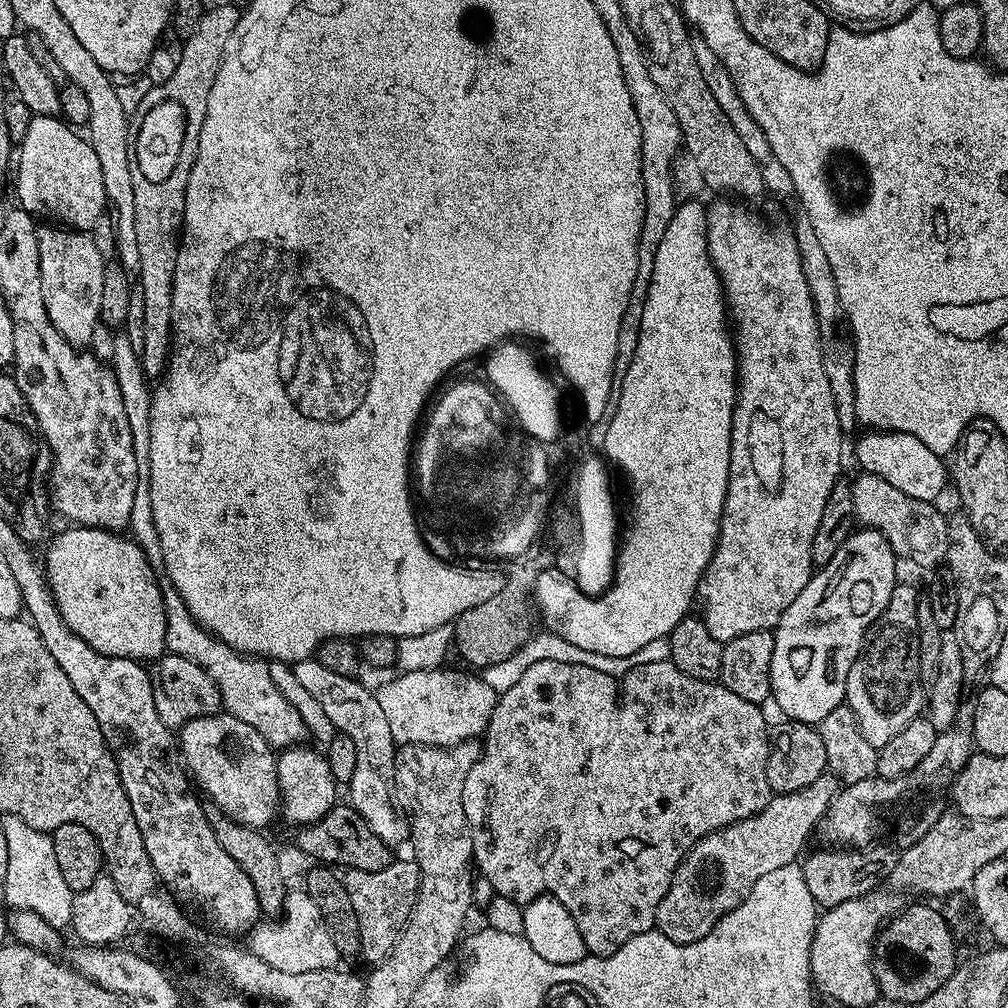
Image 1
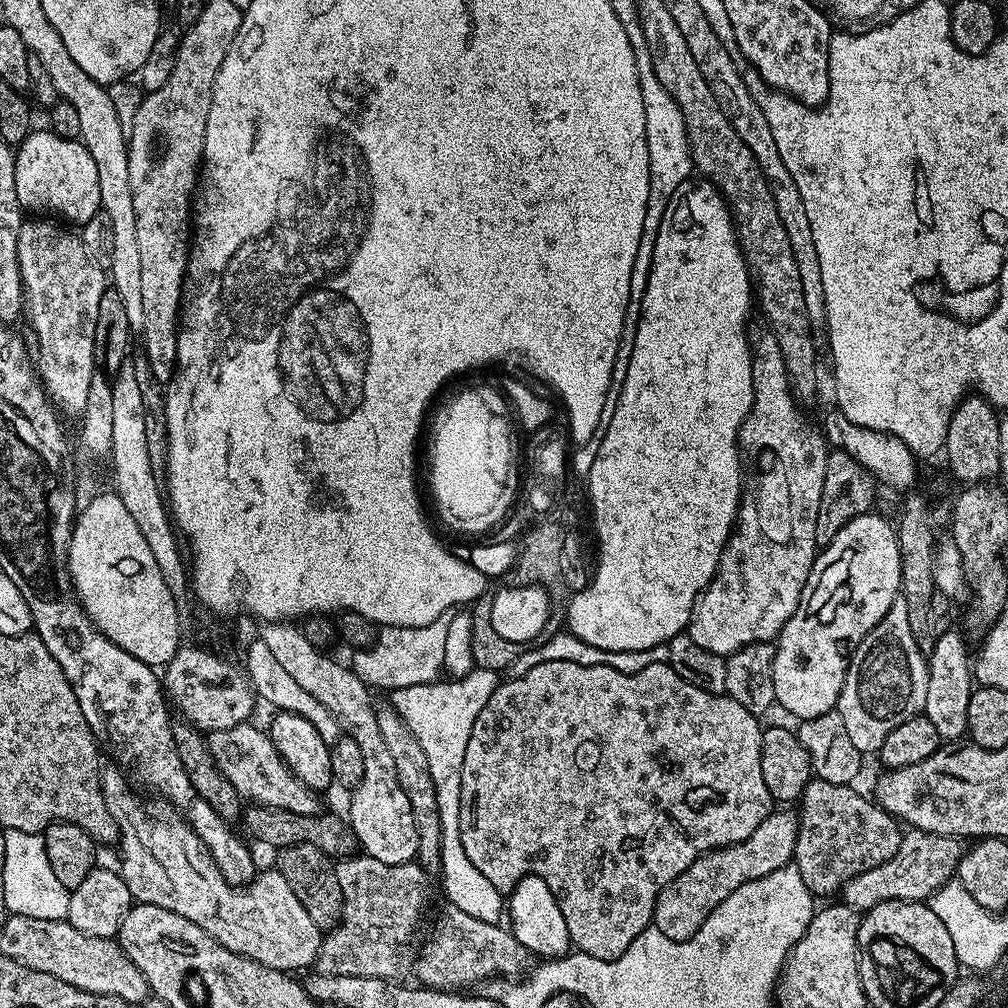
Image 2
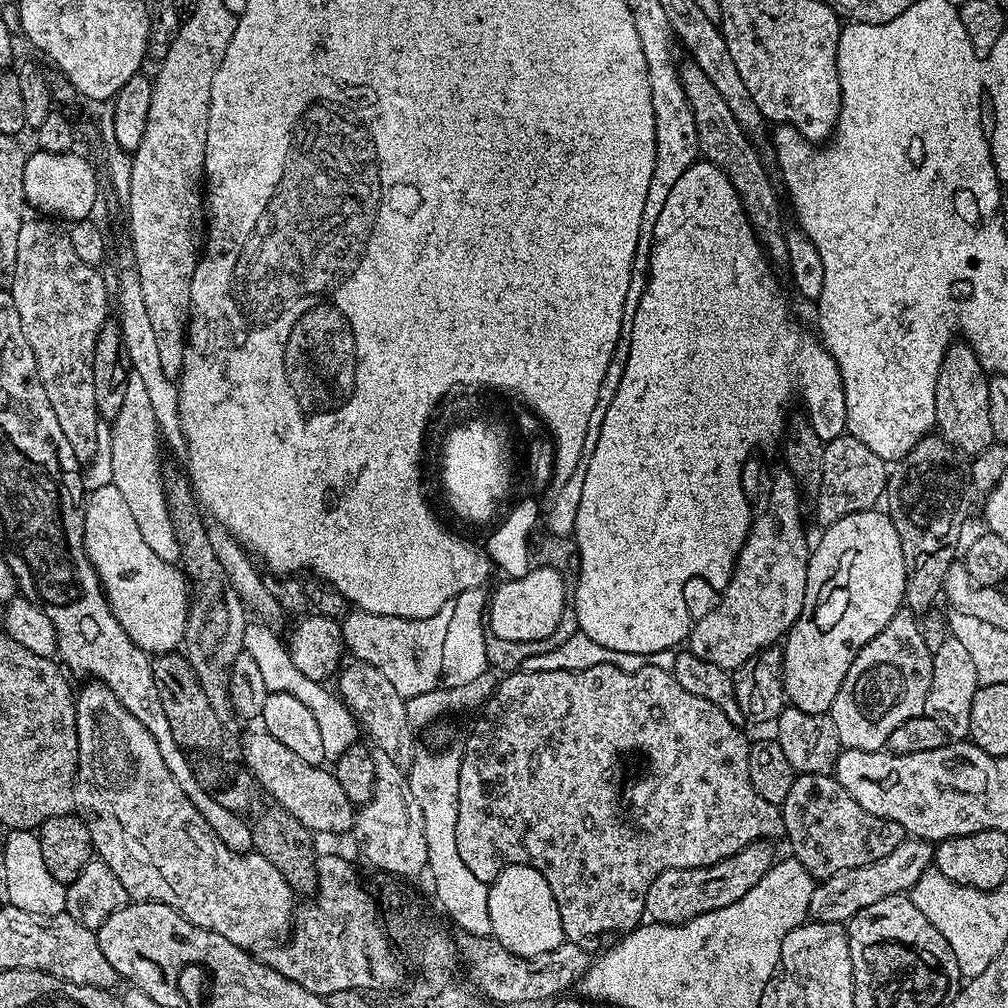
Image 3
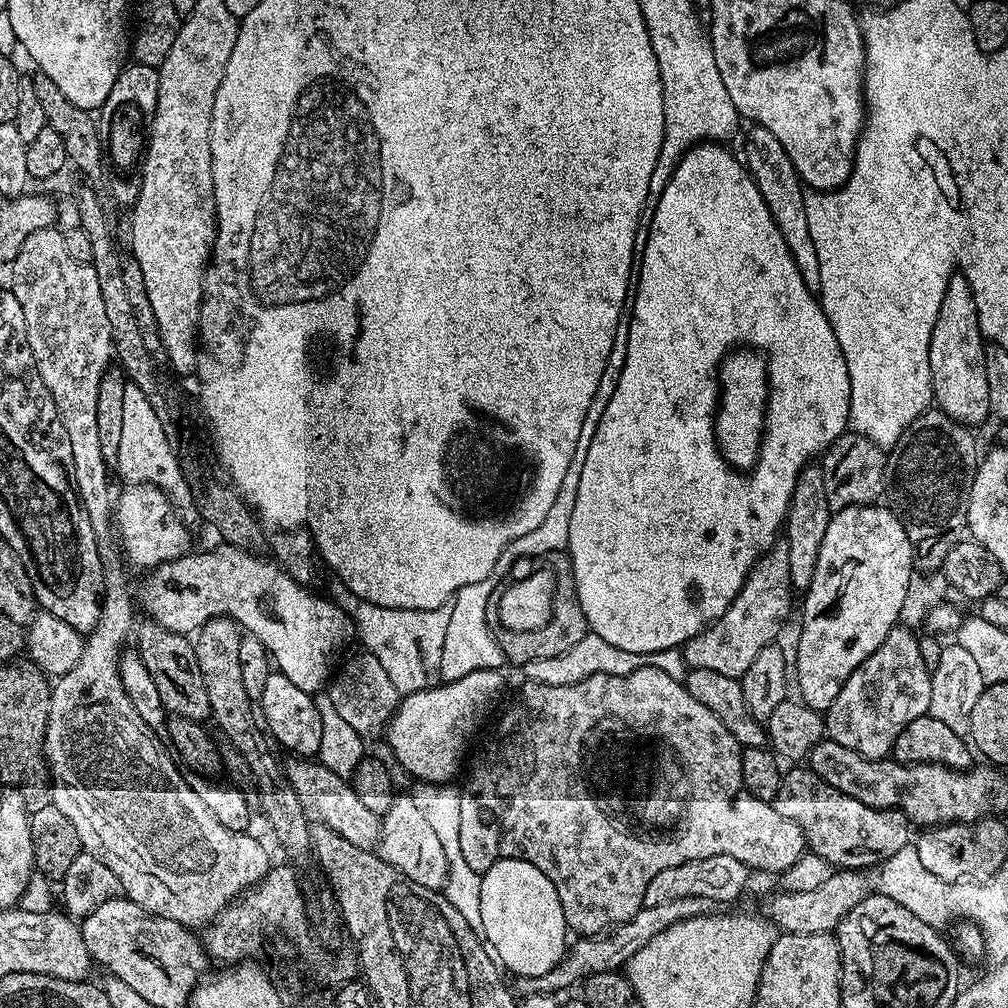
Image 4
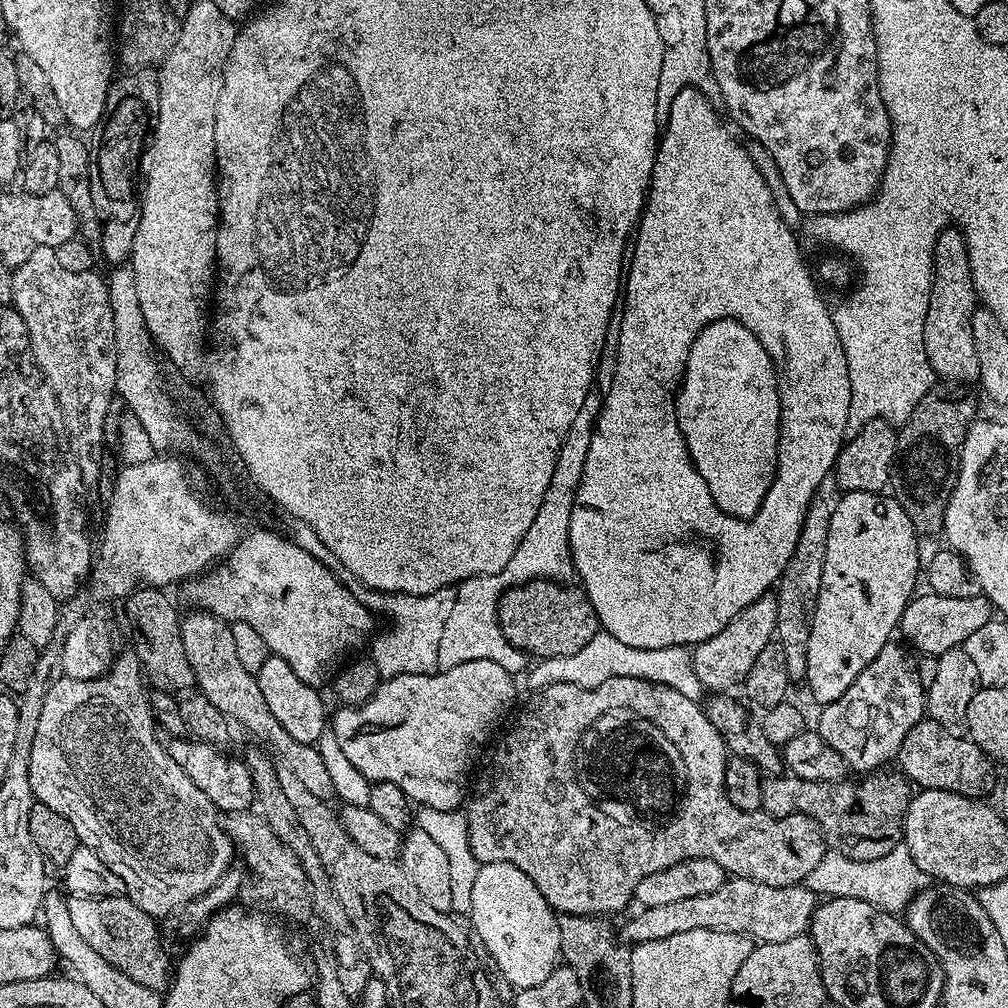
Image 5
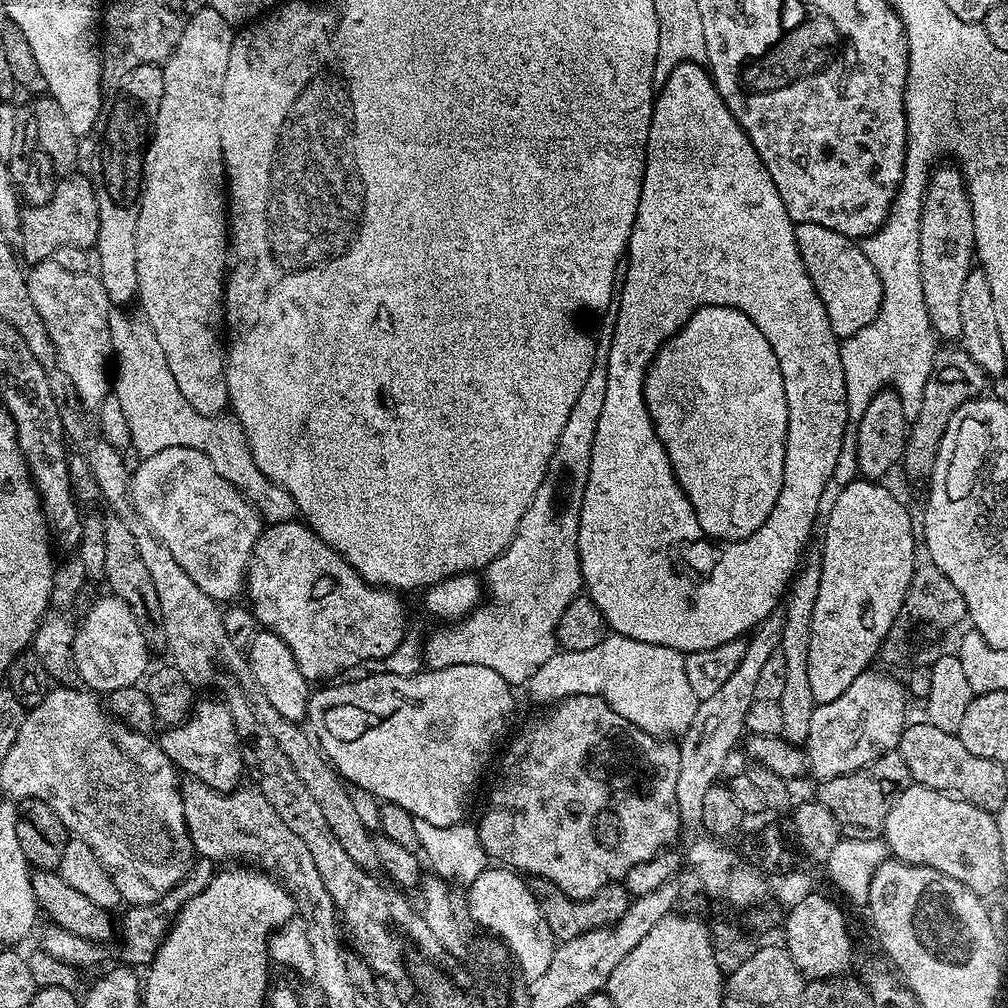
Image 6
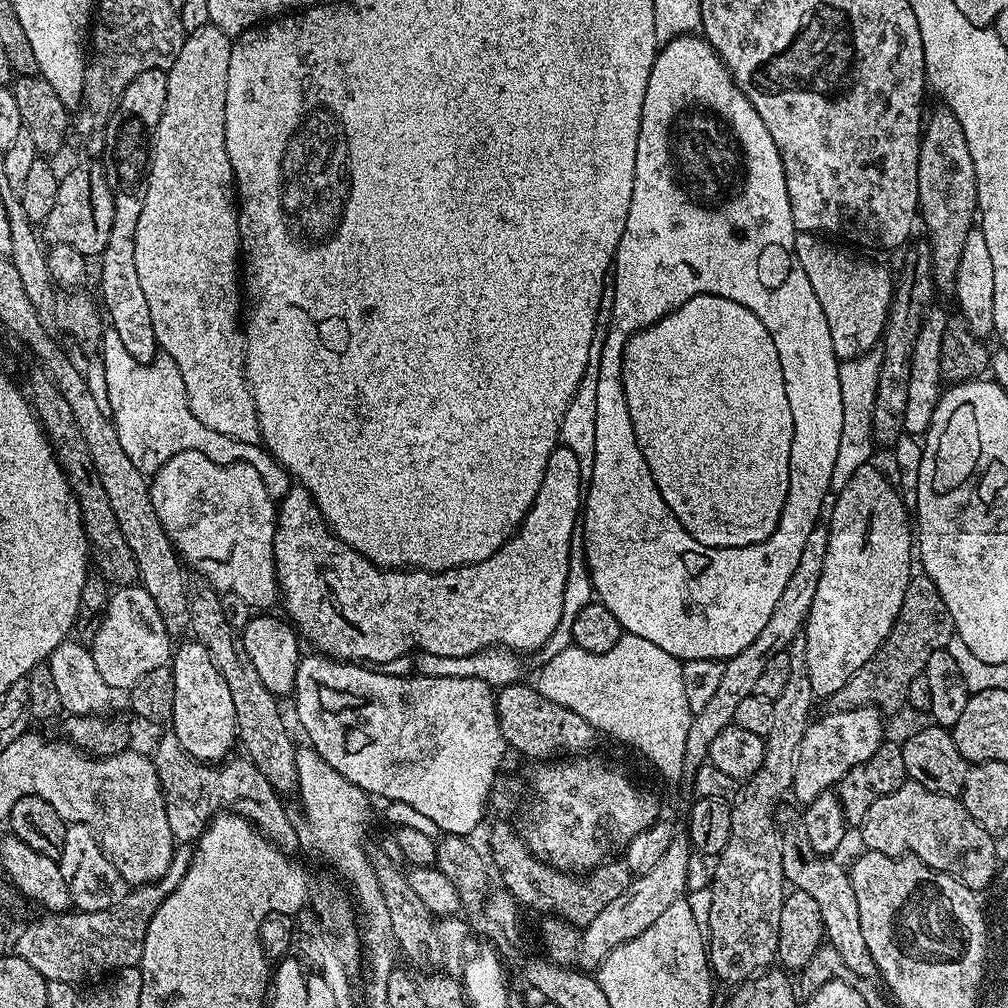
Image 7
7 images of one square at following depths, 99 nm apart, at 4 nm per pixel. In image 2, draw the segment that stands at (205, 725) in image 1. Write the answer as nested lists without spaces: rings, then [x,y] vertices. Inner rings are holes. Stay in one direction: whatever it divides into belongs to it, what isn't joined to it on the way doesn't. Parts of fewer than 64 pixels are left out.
[[[247,722],[230,729],[218,729],[207,737],[208,749],[220,773],[227,778],[230,786],[234,786],[240,797],[253,805],[261,804],[303,816],[321,815],[317,789],[307,788],[288,769],[267,731],[263,727],[255,728],[253,724]]]

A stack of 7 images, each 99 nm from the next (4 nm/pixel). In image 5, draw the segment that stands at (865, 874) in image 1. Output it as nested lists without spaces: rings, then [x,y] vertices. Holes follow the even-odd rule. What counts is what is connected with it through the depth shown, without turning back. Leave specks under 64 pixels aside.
[[[877,770],[863,778],[845,778],[835,782],[810,782],[806,778],[798,778],[791,774],[770,776],[761,779],[762,798],[760,808],[772,816],[786,818],[790,814],[802,814],[814,818],[824,835],[824,843],[831,851],[846,854],[846,858],[854,858],[858,862],[866,862],[874,858],[882,858],[882,854],[890,854],[894,846],[902,843],[904,838],[904,815],[910,799],[910,781],[899,770]]]

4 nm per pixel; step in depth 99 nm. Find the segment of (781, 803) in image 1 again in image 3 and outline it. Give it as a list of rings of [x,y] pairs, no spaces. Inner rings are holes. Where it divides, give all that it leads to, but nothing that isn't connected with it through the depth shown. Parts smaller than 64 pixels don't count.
[[[768,842],[748,844],[733,856],[722,858],[708,868],[675,868],[658,874],[658,878],[650,882],[650,890],[646,890],[644,910],[647,919],[657,924],[685,924],[698,918],[698,914],[722,910],[722,906],[738,902],[746,890],[758,886],[761,878],[774,867],[772,846]]]

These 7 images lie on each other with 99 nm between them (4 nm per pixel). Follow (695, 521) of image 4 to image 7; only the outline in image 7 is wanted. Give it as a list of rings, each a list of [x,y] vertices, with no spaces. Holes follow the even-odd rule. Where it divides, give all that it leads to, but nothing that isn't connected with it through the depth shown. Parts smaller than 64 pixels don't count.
[[[689,34],[686,36],[675,36],[670,43],[663,45],[663,47],[657,51],[656,57],[654,58],[654,66],[650,70],[650,82],[646,82],[646,98],[642,98],[642,122],[638,130],[638,154],[634,154],[634,194],[630,194],[630,214],[626,214],[626,230],[622,230],[622,238],[618,242],[614,267],[610,272],[610,304],[612,300],[612,317],[608,320],[608,333],[606,333],[605,336],[603,333],[602,343],[599,345],[598,418],[594,422],[594,466],[592,467],[592,476],[586,482],[586,495],[582,500],[582,539],[584,542],[584,558],[588,561],[588,569],[592,575],[592,590],[595,599],[599,601],[599,603],[604,604],[606,610],[610,610],[610,614],[614,614],[614,618],[618,618],[621,629],[623,629],[627,635],[646,638],[646,642],[654,642],[654,646],[659,646],[660,649],[666,650],[666,654],[670,654],[675,660],[681,662],[686,660],[719,660],[723,662],[734,658],[734,654],[742,654],[742,650],[746,650],[746,646],[750,646],[750,642],[754,642],[754,638],[758,638],[759,632],[766,627],[766,622],[770,622],[770,614],[774,614],[774,606],[782,594],[782,589],[786,587],[786,582],[790,582],[790,574],[794,574],[794,569],[798,567],[798,558],[802,558],[802,549],[806,547],[806,538],[810,538],[810,530],[814,530],[821,523],[820,511],[822,511],[823,508],[825,511],[826,501],[829,499],[828,491],[833,487],[830,482],[830,474],[834,474],[834,462],[838,459],[838,442],[842,442],[842,386],[838,382],[840,361],[836,359],[836,355],[834,354],[834,342],[830,342],[830,326],[826,322],[826,314],[822,314],[822,306],[818,303],[818,294],[814,294],[814,290],[810,286],[810,278],[806,278],[806,270],[802,270],[802,262],[798,262],[796,234],[797,230],[794,226],[794,218],[790,214],[790,194],[786,190],[786,174],[782,166],[782,158],[778,154],[778,146],[774,146],[774,138],[770,138],[770,130],[766,130],[766,122],[762,122],[762,118],[758,116],[758,110],[754,110],[754,106],[750,106],[750,98],[746,98],[746,94],[742,94],[742,90],[738,90],[734,78],[730,75],[728,68],[722,62],[722,58],[709,46],[703,35]],[[695,296],[721,296],[722,298],[730,298],[734,302],[738,302],[742,306],[746,306],[750,309],[750,311],[760,319],[762,326],[766,326],[766,330],[770,330],[770,338],[774,338],[774,347],[778,350],[778,362],[782,362],[782,378],[786,382],[786,398],[790,398],[790,414],[794,414],[794,438],[790,442],[790,478],[788,479],[788,489],[786,490],[786,502],[782,506],[782,514],[778,518],[778,526],[774,530],[774,534],[770,534],[770,538],[766,538],[761,544],[751,544],[750,546],[742,546],[741,548],[707,548],[706,546],[702,546],[702,542],[695,540],[694,537],[680,525],[678,518],[670,510],[670,506],[666,506],[666,502],[662,498],[662,494],[650,474],[650,466],[646,466],[646,458],[642,458],[642,450],[638,446],[638,438],[634,438],[634,426],[630,422],[630,414],[628,413],[626,398],[624,397],[624,387],[622,386],[622,362],[624,361],[624,347],[626,346],[626,342],[633,334],[642,331],[644,328],[649,328],[654,322],[658,322],[666,314],[670,314],[675,308],[682,306],[682,302],[690,302],[690,298],[694,298]]]

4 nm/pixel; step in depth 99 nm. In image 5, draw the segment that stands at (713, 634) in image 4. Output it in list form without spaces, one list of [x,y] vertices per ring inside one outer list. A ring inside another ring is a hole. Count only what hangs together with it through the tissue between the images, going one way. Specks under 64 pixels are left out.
[[[775,595],[759,596],[746,610],[742,610],[714,638],[706,638],[691,649],[694,674],[698,674],[698,682],[712,694],[724,694],[732,687],[743,685],[746,674],[750,674],[750,666],[754,666],[758,654],[772,641],[776,634],[778,622],[778,606]]]

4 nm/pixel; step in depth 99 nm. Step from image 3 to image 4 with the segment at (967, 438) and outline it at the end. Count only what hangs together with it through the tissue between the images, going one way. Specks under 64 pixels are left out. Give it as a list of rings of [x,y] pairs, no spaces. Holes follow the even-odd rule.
[[[967,275],[950,278],[946,294],[942,294],[942,306],[938,310],[938,322],[930,334],[930,378],[935,407],[954,418],[959,424],[977,426],[989,419],[989,385],[986,383],[986,336],[982,331],[982,312],[976,309],[976,296]]]

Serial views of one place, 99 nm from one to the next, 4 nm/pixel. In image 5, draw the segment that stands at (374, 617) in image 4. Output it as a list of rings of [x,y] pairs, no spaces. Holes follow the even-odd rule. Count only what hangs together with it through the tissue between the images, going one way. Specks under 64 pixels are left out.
[[[268,506],[256,513],[254,520],[259,527],[271,529],[285,536],[287,540],[293,540],[298,546],[302,546],[302,550],[306,550],[306,554],[314,554],[314,558],[318,558],[318,562],[322,562],[323,566],[354,594],[354,598],[357,598],[362,606],[371,610],[373,615],[388,620],[386,630],[381,629],[370,644],[371,662],[379,670],[383,679],[402,674],[425,676],[438,670],[439,639],[442,638],[442,629],[446,626],[447,615],[451,613],[455,605],[457,598],[455,585],[443,587],[442,590],[432,591],[426,595],[398,595],[374,591],[361,584],[360,580],[354,578],[350,570],[346,570],[342,562],[338,561],[330,550],[326,550],[326,542],[322,542],[322,538],[318,538],[318,534],[314,534],[314,530],[310,530],[310,526],[302,522],[302,518],[290,514],[285,508]]]

